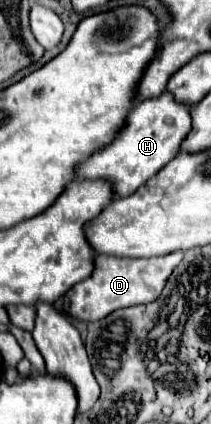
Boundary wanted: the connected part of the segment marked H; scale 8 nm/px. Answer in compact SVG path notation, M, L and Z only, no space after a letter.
M164 91L160 97L136 103L130 111L126 127L116 135L114 143L78 165L76 173L86 179L110 179L120 197L130 195L178 155L180 143L190 129L190 105L176 101L170 91Z

